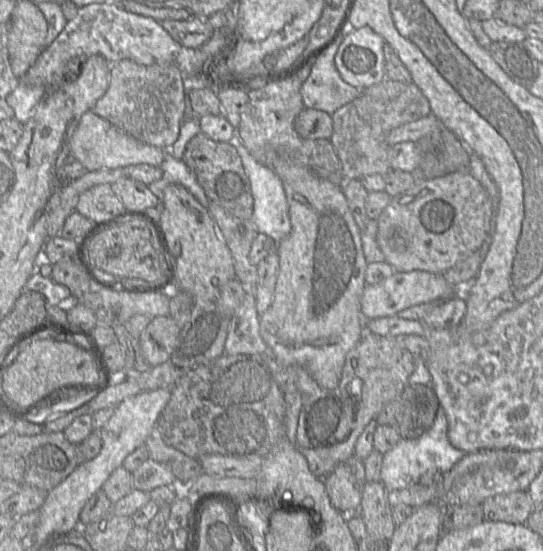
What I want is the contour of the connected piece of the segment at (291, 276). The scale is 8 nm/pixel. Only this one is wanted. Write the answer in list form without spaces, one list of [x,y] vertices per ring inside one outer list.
[[[283,158],[274,159],[273,171],[280,178],[283,184],[284,192],[286,194],[291,222],[291,232],[286,238],[277,243],[276,253],[279,257],[279,272],[272,302],[267,310],[260,316],[259,332],[264,342],[273,351],[276,358],[282,365],[302,366],[322,388],[333,389],[337,386],[341,378],[347,353],[360,341],[361,337],[363,336],[363,329],[365,326],[365,318],[361,313],[360,301],[364,288],[367,284],[365,274],[368,263],[366,262],[363,253],[361,231],[355,223],[355,220],[349,210],[347,200],[342,192],[341,187],[331,183],[326,179],[318,177],[307,167],[293,164],[291,161],[286,161]]]

